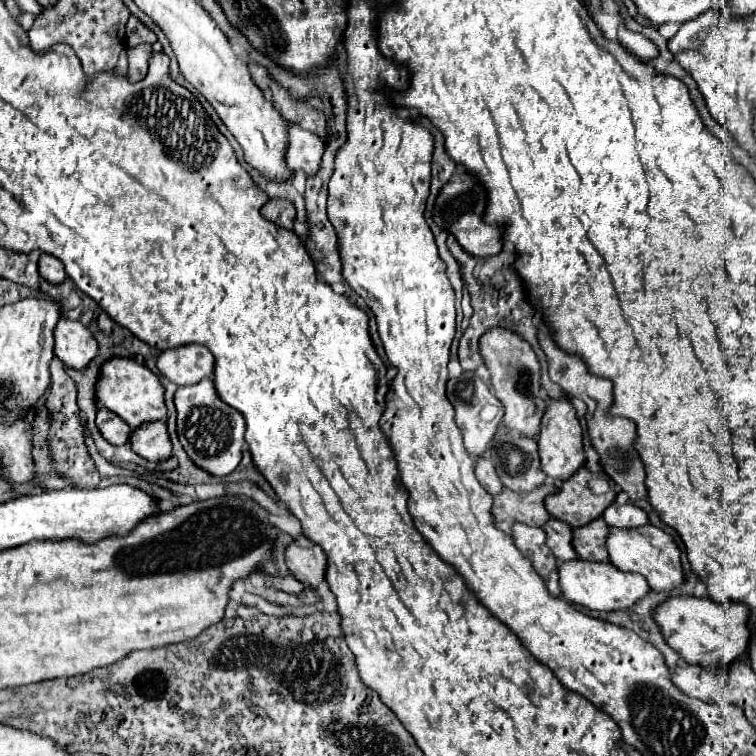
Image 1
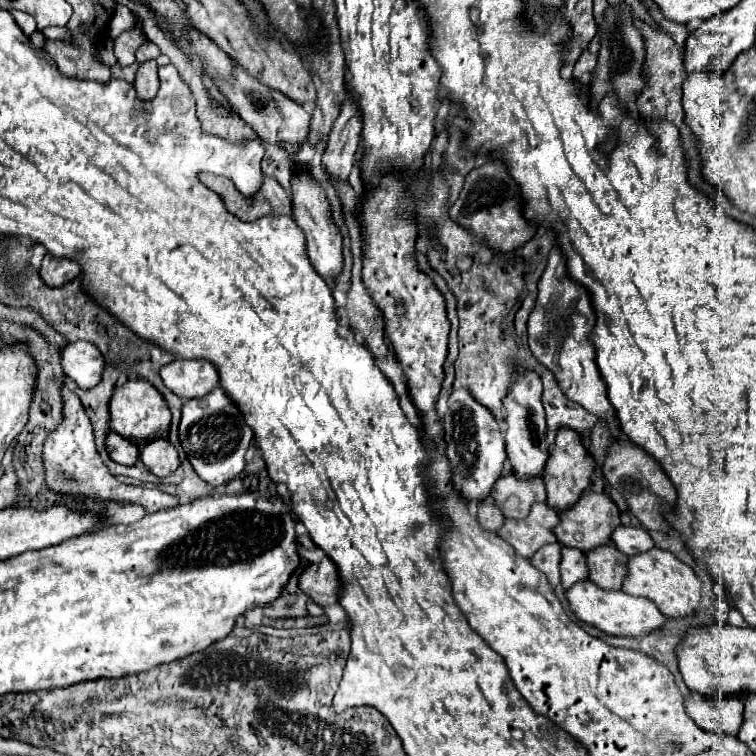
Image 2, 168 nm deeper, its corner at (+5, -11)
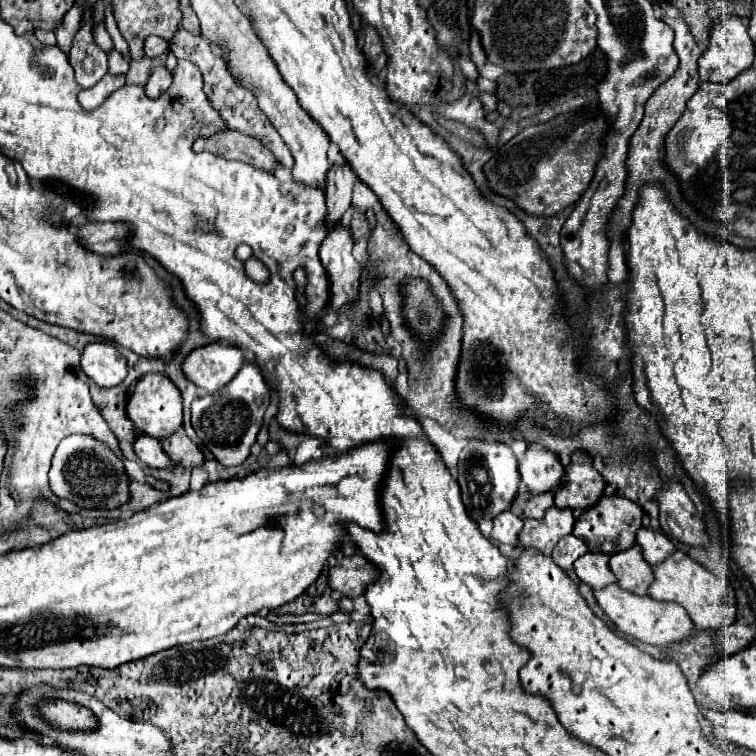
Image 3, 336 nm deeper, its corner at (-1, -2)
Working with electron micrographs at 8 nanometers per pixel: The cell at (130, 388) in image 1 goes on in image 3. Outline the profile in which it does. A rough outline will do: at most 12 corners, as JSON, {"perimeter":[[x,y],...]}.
{"perimeter":[[161,373],[139,379],[127,413],[165,439],[183,425],[181,393]]}

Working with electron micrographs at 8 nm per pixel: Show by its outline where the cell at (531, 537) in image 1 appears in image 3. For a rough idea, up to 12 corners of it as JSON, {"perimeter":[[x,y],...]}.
{"perimeter":[[575,535],[563,537],[553,551],[553,561],[571,571],[585,555],[587,543]]}

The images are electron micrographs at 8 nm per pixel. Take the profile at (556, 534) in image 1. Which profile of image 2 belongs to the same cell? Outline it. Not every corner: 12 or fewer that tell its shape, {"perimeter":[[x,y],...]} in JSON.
{"perimeter":[[561,546],[561,580],[571,588],[587,578],[585,556],[577,548]]}

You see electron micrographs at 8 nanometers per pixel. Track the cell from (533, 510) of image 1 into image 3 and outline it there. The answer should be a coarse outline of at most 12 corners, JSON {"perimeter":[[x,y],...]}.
{"perimeter":[[547,509],[543,521],[527,519],[521,547],[551,555],[573,531],[571,511]]}

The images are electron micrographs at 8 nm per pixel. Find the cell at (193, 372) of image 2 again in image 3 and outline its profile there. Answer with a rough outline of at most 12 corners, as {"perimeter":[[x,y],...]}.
{"perimeter":[[221,343],[193,349],[183,361],[189,381],[207,393],[241,369],[241,349]]}

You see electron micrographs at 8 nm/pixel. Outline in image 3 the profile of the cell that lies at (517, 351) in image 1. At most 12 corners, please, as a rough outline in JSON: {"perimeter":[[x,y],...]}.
{"perimeter":[[529,449],[519,465],[531,495],[555,491],[565,469],[547,449]]}

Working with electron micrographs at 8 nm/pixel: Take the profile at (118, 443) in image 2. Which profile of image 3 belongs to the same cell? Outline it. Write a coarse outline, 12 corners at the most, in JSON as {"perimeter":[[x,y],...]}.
{"perimeter":[[137,435],[135,453],[153,469],[173,469],[161,441]]}

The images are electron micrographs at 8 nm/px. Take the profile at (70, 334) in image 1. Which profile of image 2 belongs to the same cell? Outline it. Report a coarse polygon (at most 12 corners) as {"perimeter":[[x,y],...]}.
{"perimeter":[[69,342],[61,368],[79,388],[101,380],[105,360],[91,342]]}

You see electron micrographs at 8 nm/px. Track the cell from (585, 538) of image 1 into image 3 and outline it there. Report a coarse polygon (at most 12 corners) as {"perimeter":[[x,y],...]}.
{"perimeter":[[641,547],[611,555],[617,585],[647,595],[653,569]]}

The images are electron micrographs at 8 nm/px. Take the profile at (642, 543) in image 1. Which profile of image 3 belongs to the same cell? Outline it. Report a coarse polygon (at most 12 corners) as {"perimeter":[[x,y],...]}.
{"perimeter":[[683,551],[653,565],[649,595],[685,607],[697,629],[737,619],[731,585]]}

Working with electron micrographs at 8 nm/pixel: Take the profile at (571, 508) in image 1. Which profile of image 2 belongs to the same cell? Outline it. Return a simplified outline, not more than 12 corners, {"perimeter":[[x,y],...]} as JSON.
{"perimeter":[[585,490],[553,534],[587,552],[619,526],[619,508]]}

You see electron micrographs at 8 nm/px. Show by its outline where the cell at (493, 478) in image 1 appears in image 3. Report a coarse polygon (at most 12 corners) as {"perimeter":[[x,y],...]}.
{"perimeter":[[499,515],[491,537],[497,543],[519,545],[523,519]]}

